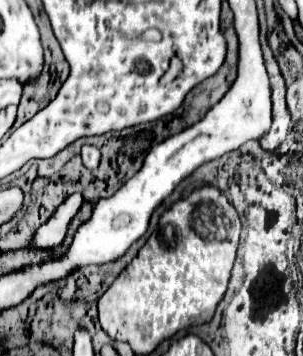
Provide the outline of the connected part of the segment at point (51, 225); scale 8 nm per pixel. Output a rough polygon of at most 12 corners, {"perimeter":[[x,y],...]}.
{"perimeter":[[81,194],[69,196],[53,216],[37,228],[29,248],[61,246]]}

